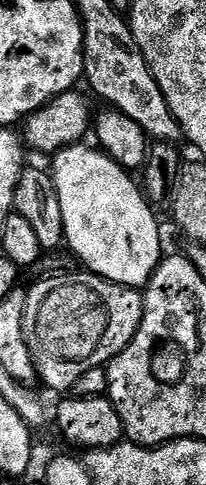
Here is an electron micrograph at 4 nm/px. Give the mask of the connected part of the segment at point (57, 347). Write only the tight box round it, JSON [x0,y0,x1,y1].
[24,271,144,390]

